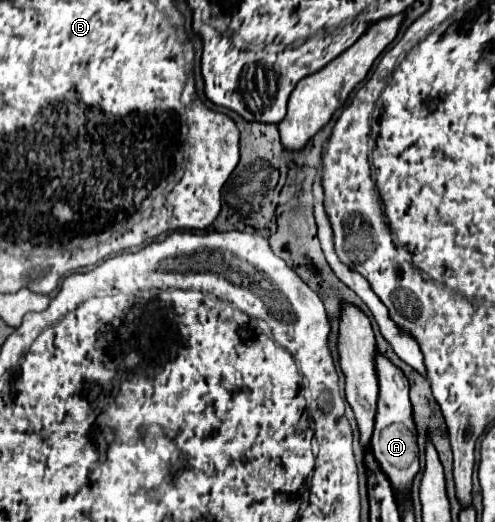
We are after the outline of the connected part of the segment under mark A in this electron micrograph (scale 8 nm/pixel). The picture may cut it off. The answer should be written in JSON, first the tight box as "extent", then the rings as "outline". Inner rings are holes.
{"extent":[372,354,420,506],"outline":[[[382,354],[376,356],[376,372],[380,382],[380,396],[378,396],[378,412],[376,412],[376,428],[372,436],[372,454],[376,462],[380,464],[382,472],[386,472],[386,478],[390,480],[390,486],[394,488],[394,498],[398,500],[398,506],[406,504],[412,494],[412,482],[414,476],[420,472],[420,450],[418,450],[418,430],[414,422],[414,412],[408,396],[408,380],[402,370],[398,370],[388,358]]]}

